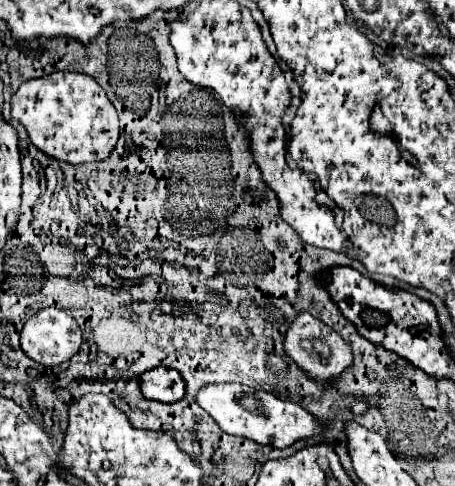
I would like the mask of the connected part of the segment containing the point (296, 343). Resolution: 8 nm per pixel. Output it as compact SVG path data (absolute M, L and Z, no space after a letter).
M300 311L300 315L296 315L292 323L288 323L288 329L284 335L284 353L298 369L302 369L302 373L310 381L318 383L324 389L332 387L334 381L340 379L340 373L352 367L350 343L346 343L336 331L332 331L328 325L324 325L320 319L316 319L308 311Z

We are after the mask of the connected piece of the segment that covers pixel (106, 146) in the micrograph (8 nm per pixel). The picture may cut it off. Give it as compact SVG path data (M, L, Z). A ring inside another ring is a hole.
M54 71L40 79L30 79L20 85L20 89L12 95L12 119L22 123L30 135L30 141L44 153L52 155L54 159L66 161L66 163L92 163L102 161L110 155L114 149L120 129L118 129L118 115L110 99L106 97L104 89L84 73L74 71Z

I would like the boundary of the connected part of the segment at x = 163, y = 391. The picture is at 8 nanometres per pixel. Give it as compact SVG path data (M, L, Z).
M168 367L150 369L140 375L140 383L146 399L176 403L186 395L186 383L176 369L168 369Z

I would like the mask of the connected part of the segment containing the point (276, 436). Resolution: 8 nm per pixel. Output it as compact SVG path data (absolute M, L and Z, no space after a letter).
M216 383L202 389L196 397L198 405L212 415L212 419L220 425L222 431L230 435L242 435L262 445L288 447L302 437L316 435L322 427L314 417L304 411L300 405L280 399L268 391L256 391L244 383Z

